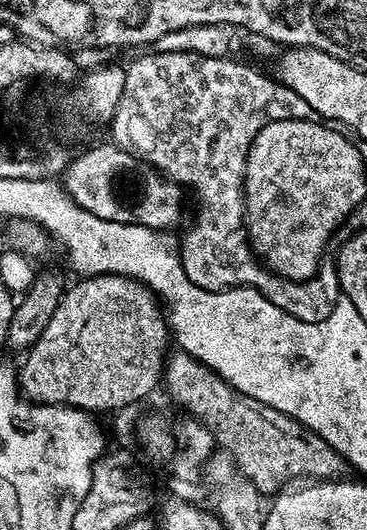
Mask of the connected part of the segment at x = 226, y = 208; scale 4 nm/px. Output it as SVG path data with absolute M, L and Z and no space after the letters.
M151 50L151 55L142 55L139 59L134 59L128 63L126 67L126 80L124 81L124 93L120 97L120 101L116 105L114 114L109 120L110 126L109 138L120 149L125 151L133 151L143 163L148 163L162 172L167 179L173 179L175 183L182 184L183 188L194 190L194 195L198 198L198 216L194 219L194 224L190 227L190 232L183 237L180 242L180 254L182 264L188 273L190 280L196 285L200 285L200 289L208 289L209 291L221 291L227 287L251 287L256 289L264 297L268 297L268 301L272 301L272 305L276 305L276 309L284 309L284 313L288 313L292 317L296 317L300 321L308 321L309 323L319 323L324 321L324 317L328 317L328 313L332 313L334 306L338 304L340 298L340 290L338 284L338 273L334 265L323 265L319 267L318 274L312 279L299 281L297 279L285 279L282 275L275 275L269 267L263 265L258 256L254 253L254 248L250 246L250 237L246 234L246 204L242 198L244 195L242 182L246 176L246 152L250 150L252 141L256 137L256 133L260 129L264 129L270 122L280 121L287 118L288 111L286 107L294 106L292 111L293 118L307 118L308 108L298 95L288 93L285 85L280 83L277 78L264 75L257 71L254 67L249 67L246 63L237 63L231 57L219 57L216 55L198 55L193 51L160 51Z

